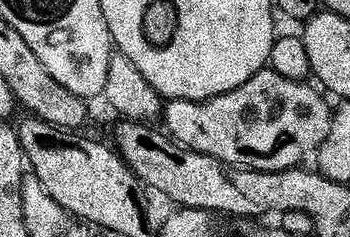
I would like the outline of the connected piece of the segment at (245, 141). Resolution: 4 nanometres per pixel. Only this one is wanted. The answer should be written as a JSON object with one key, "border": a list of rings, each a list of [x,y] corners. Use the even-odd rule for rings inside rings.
{"border":[[[269,67],[263,69],[256,78],[250,83],[243,85],[241,89],[234,93],[227,93],[222,97],[216,97],[213,101],[168,101],[166,105],[166,113],[168,109],[168,129],[173,141],[185,145],[188,149],[198,151],[202,155],[210,155],[214,159],[218,159],[227,165],[234,165],[237,169],[253,169],[259,173],[285,173],[291,169],[301,168],[305,164],[304,161],[308,156],[315,154],[323,145],[325,139],[330,135],[332,130],[332,118],[334,116],[333,106],[328,106],[326,102],[320,98],[321,90],[319,88],[311,89],[310,86],[304,85],[303,80],[292,81],[288,77],[283,77],[281,73]]]}

